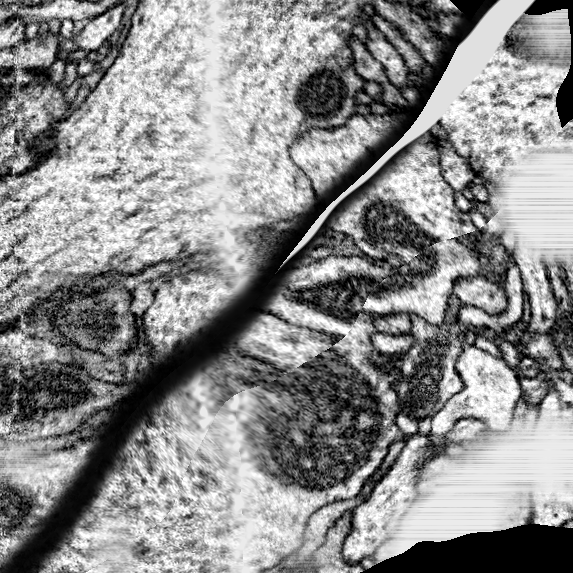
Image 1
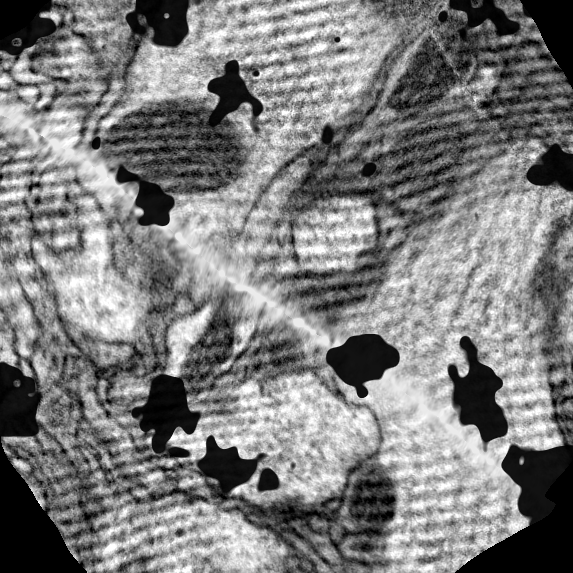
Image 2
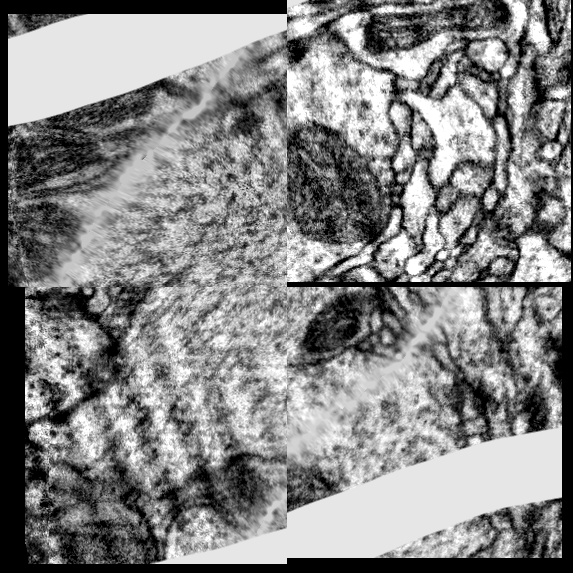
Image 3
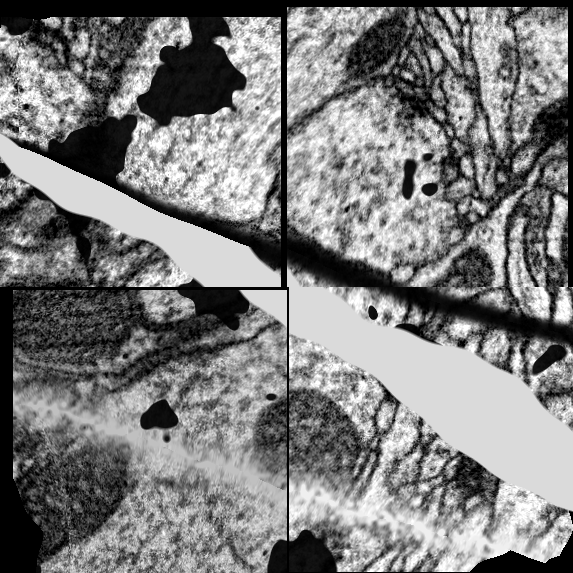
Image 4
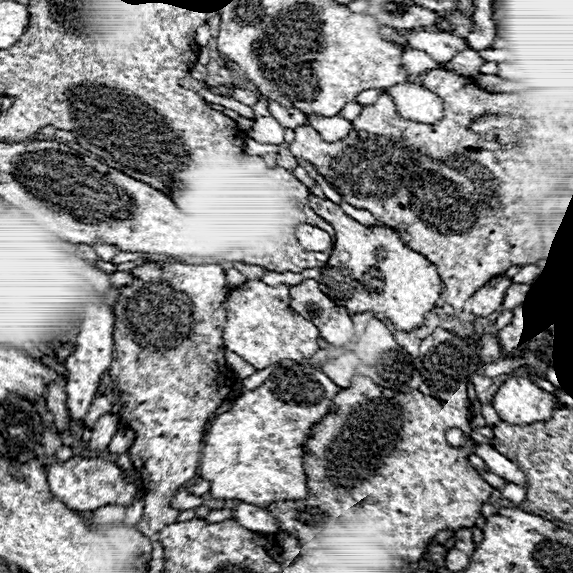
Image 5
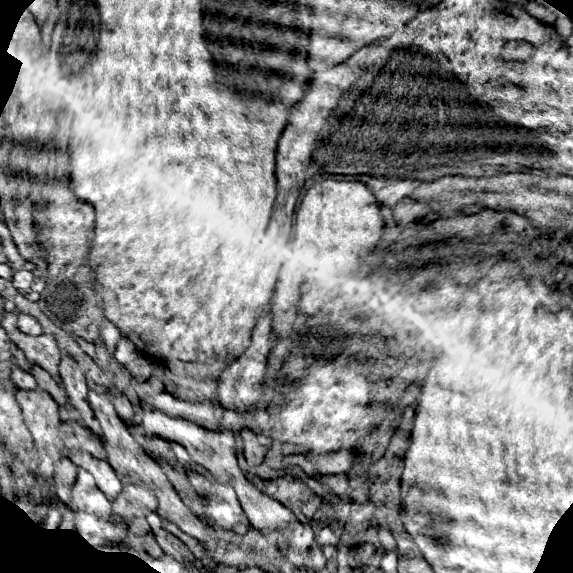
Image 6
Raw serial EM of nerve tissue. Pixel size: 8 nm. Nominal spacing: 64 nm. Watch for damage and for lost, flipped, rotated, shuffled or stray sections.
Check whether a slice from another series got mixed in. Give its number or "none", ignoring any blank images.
5

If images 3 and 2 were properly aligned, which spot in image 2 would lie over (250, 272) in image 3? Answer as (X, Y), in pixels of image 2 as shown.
(217, 55)

